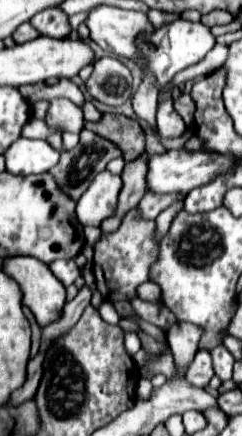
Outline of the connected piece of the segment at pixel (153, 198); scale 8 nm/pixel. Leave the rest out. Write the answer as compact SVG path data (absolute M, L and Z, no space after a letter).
M146 191L146 195L142 197L142 201L138 203L136 209L142 219L154 219L154 217L158 217L158 213L162 209L166 209L168 205L172 205L178 199L184 199L184 195L156 195L156 193Z

